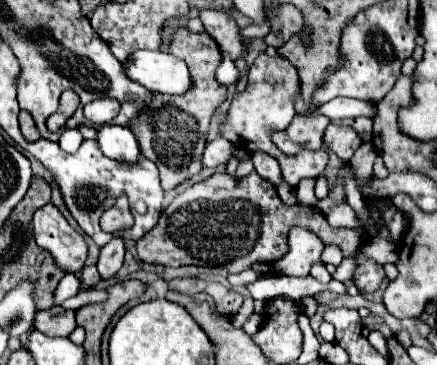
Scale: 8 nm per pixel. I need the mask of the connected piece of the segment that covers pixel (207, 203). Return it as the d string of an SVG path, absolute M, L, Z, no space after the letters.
M253 170L251 174L243 178L235 178L231 174L213 174L211 178L187 188L163 210L159 224L137 242L137 254L141 262L155 262L155 264L165 264L165 266L183 266L183 264L225 266L229 272L241 272L255 262L273 264L281 260L281 256L287 252L287 246L283 242L291 226L305 226L313 230L325 244L337 244L345 256L353 254L355 248L365 240L363 228L333 228L327 222L325 214L317 212L315 206L299 203L293 206L284 204L275 186Z

